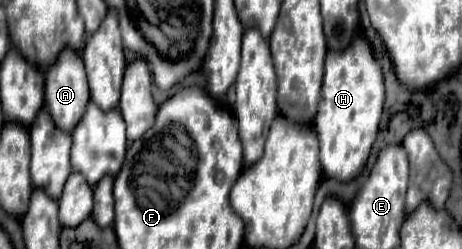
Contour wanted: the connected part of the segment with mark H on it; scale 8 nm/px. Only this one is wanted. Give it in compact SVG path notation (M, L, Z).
M355 38L343 52L327 52L323 96L313 122L313 130L319 136L321 168L325 178L349 182L359 176L379 132L383 92L383 74L365 38Z

